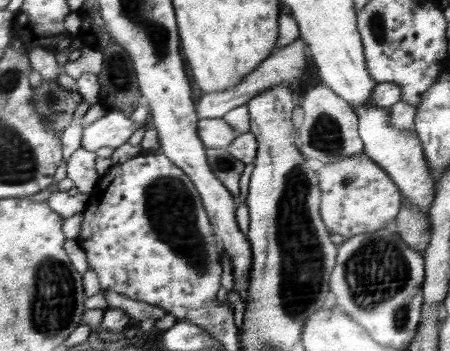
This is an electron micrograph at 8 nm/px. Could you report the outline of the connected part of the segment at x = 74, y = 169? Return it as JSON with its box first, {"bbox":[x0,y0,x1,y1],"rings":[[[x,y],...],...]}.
{"bbox":[67,147,100,193],"rings":[[[80,147],[67,162],[67,177],[77,186],[79,193],[90,193],[100,176],[95,169],[95,153]]]}

